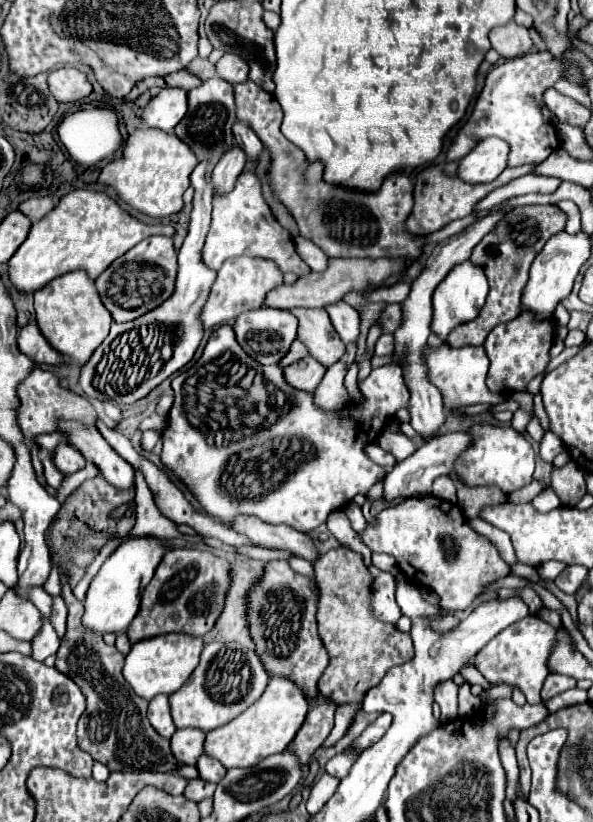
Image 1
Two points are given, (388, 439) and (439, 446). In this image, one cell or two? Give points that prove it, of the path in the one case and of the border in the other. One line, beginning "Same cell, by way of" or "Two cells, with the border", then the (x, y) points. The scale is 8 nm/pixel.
Two cells, with the border (399, 461), (403, 461), (404, 459), (410, 458), (410, 455), (413, 455), (417, 451), (418, 445)

